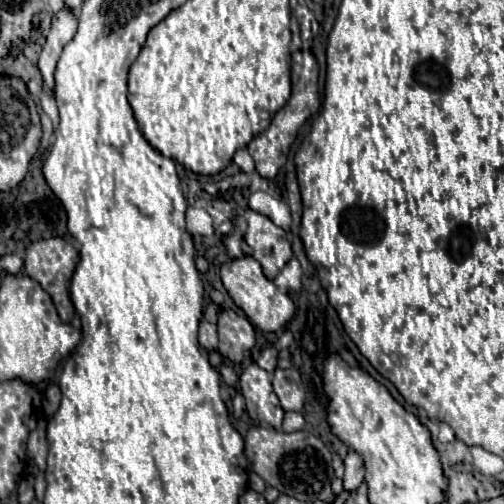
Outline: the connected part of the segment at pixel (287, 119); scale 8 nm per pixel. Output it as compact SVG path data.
M301 49L295 51L291 57L293 57L293 65L291 65L291 83L293 83L291 99L287 101L285 107L281 107L281 111L277 111L277 115L273 115L271 125L247 145L251 157L255 159L255 169L259 171L261 177L267 177L267 179L273 179L277 175L277 171L285 165L289 147L291 147L299 127L311 117L311 113L317 113L319 107L321 107L319 85L317 85L317 79L319 79L317 59L311 53L305 53Z

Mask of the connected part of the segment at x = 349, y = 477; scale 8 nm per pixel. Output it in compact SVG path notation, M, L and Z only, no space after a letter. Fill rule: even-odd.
M349 451L345 457L345 477L342 478L345 491L355 491L365 477L365 465L359 453Z

